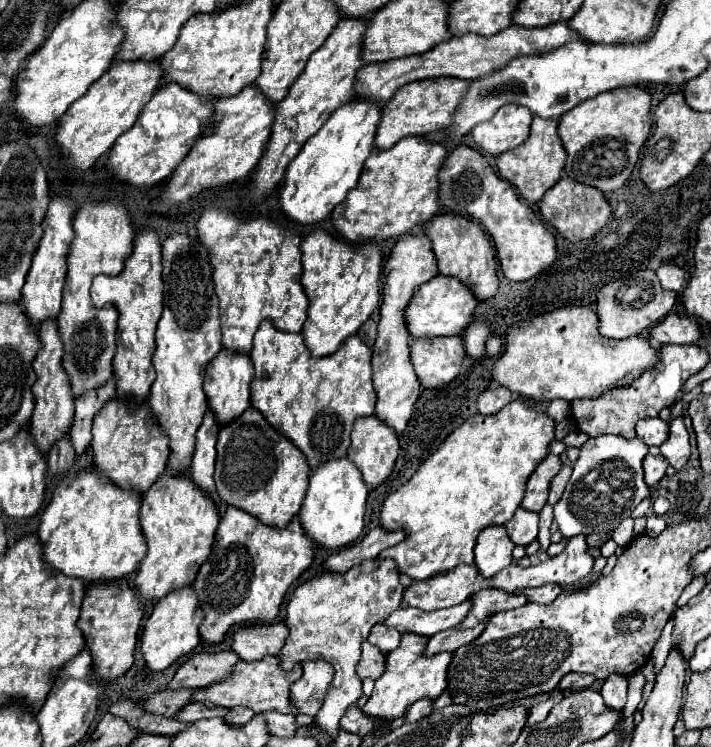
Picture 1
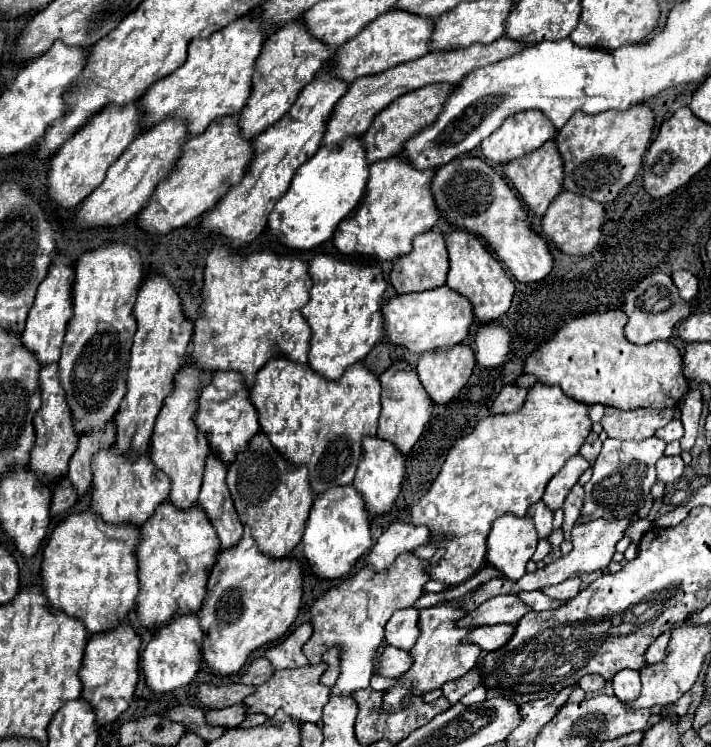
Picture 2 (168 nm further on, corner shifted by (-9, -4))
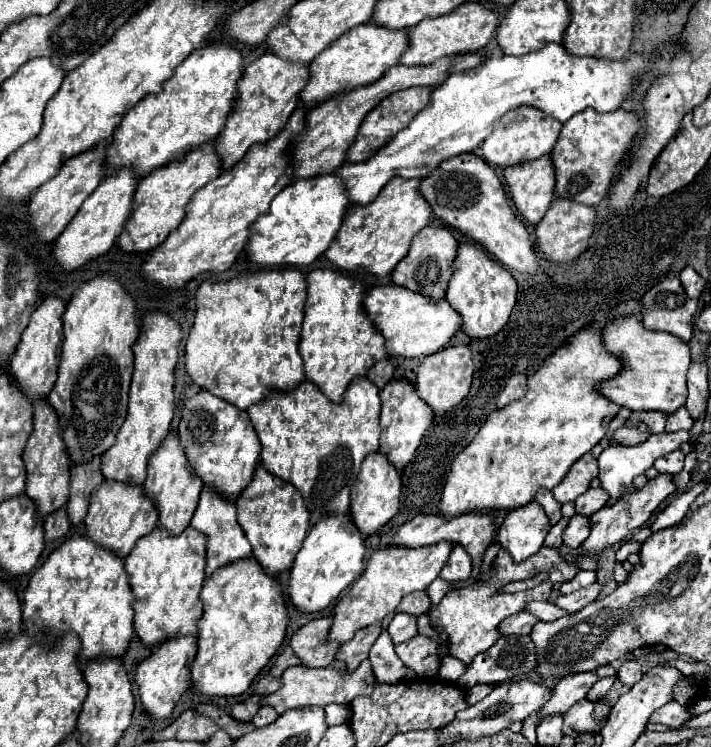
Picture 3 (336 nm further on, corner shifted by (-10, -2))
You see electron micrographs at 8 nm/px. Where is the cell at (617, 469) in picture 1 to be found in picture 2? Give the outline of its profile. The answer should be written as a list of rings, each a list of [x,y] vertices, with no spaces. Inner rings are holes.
[[[650,437],[642,443],[626,443],[620,439],[606,439],[602,453],[592,465],[592,479],[584,485],[584,509],[582,521],[590,519],[622,519],[630,511],[644,507],[644,499],[656,481],[656,461],[664,457],[666,443],[658,437]]]

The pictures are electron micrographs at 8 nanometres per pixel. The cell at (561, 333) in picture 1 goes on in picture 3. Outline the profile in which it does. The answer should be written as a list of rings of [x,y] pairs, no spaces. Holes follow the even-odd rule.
[[[635,315],[613,317],[601,329],[603,345],[621,361],[621,371],[599,385],[599,393],[613,403],[631,411],[665,411],[673,413],[685,405],[687,399],[687,365],[689,349],[679,337],[671,333],[647,331]]]

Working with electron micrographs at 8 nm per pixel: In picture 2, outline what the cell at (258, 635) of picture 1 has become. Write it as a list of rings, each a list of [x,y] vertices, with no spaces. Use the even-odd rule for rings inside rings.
[[[302,623],[282,643],[268,649],[266,659],[270,659],[276,669],[296,669],[296,667],[310,665],[310,661],[302,653],[302,647],[310,637],[312,637],[312,623]]]

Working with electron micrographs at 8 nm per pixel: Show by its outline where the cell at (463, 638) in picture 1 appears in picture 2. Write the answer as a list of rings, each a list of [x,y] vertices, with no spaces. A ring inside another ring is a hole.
[[[490,625],[490,627],[476,627],[466,639],[480,645],[482,651],[496,651],[498,647],[504,647],[512,635],[516,625]]]

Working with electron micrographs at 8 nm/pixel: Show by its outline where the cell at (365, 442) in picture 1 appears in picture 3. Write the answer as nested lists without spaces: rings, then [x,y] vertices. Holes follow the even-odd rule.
[[[379,451],[369,453],[361,463],[361,471],[351,489],[351,517],[355,519],[359,531],[369,535],[381,529],[397,513],[399,497],[401,497],[401,475],[395,469],[395,465],[391,465],[391,461]]]

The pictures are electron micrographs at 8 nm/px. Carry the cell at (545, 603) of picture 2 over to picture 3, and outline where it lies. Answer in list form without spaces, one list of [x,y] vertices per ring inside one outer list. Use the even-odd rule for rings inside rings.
[[[593,583],[585,589],[579,589],[579,591],[571,593],[571,595],[559,595],[553,603],[559,605],[559,609],[563,609],[567,613],[575,613],[575,611],[581,611],[585,605],[589,605],[591,601],[595,601],[599,591],[601,591],[599,583]]]

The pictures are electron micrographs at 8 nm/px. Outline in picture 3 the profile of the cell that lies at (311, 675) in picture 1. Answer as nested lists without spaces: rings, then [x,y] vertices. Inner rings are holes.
[[[381,623],[369,625],[369,627],[361,629],[361,631],[357,631],[351,641],[343,643],[343,645],[337,649],[335,659],[341,659],[341,661],[347,665],[347,669],[357,669],[359,663],[361,663],[363,659],[367,659],[369,649],[371,649],[371,645],[375,643],[375,639],[377,639],[379,633],[381,633]]]

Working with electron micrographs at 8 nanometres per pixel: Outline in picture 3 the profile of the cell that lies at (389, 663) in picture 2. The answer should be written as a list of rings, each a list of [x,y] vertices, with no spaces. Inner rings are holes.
[[[417,635],[411,641],[395,645],[395,653],[417,675],[433,677],[437,673],[437,667],[439,667],[437,645],[429,637]]]

